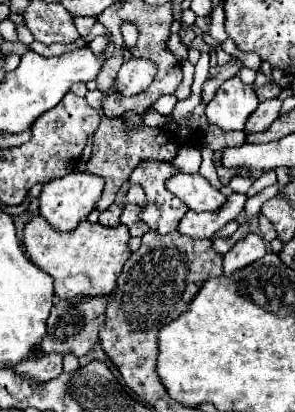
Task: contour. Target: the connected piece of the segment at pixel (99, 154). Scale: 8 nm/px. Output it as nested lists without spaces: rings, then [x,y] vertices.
[[[88,91],[86,95],[86,101],[90,107],[98,109],[100,113],[100,125],[94,133],[94,147],[92,147],[92,155],[90,155],[90,161],[86,163],[86,171],[90,173],[96,173],[100,177],[104,177],[106,181],[106,187],[102,191],[102,197],[100,201],[96,203],[96,209],[98,211],[106,211],[112,203],[114,203],[114,197],[118,193],[118,189],[128,181],[130,173],[144,161],[144,159],[158,159],[158,161],[170,161],[172,157],[176,157],[178,153],[178,143],[176,143],[176,135],[168,135],[164,129],[160,127],[142,127],[142,129],[134,129],[132,133],[124,133],[122,131],[122,121],[120,119],[110,119],[104,115],[104,109],[102,109],[102,101],[108,93],[104,91]]]

